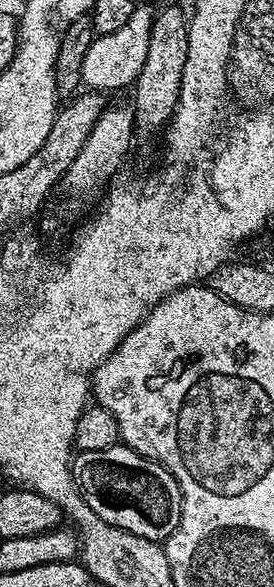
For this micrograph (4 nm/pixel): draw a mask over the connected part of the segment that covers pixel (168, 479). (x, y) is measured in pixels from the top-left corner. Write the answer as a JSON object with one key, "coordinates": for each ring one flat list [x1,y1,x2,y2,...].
{"coordinates":[[116,446,100,452,79,452,73,464,77,469,79,492,97,518,156,542,166,541,167,536,177,530,183,495,173,474,157,461,146,460,132,448]]}

